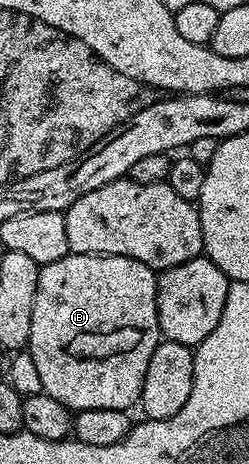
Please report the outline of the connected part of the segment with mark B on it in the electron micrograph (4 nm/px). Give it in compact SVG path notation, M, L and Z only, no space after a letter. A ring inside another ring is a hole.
M69 252L67 257L41 265L26 352L38 366L44 392L71 411L98 407L128 411L139 402L150 355L154 355L162 340L156 306L157 276L157 270L138 263L133 257L105 257L94 253Z

